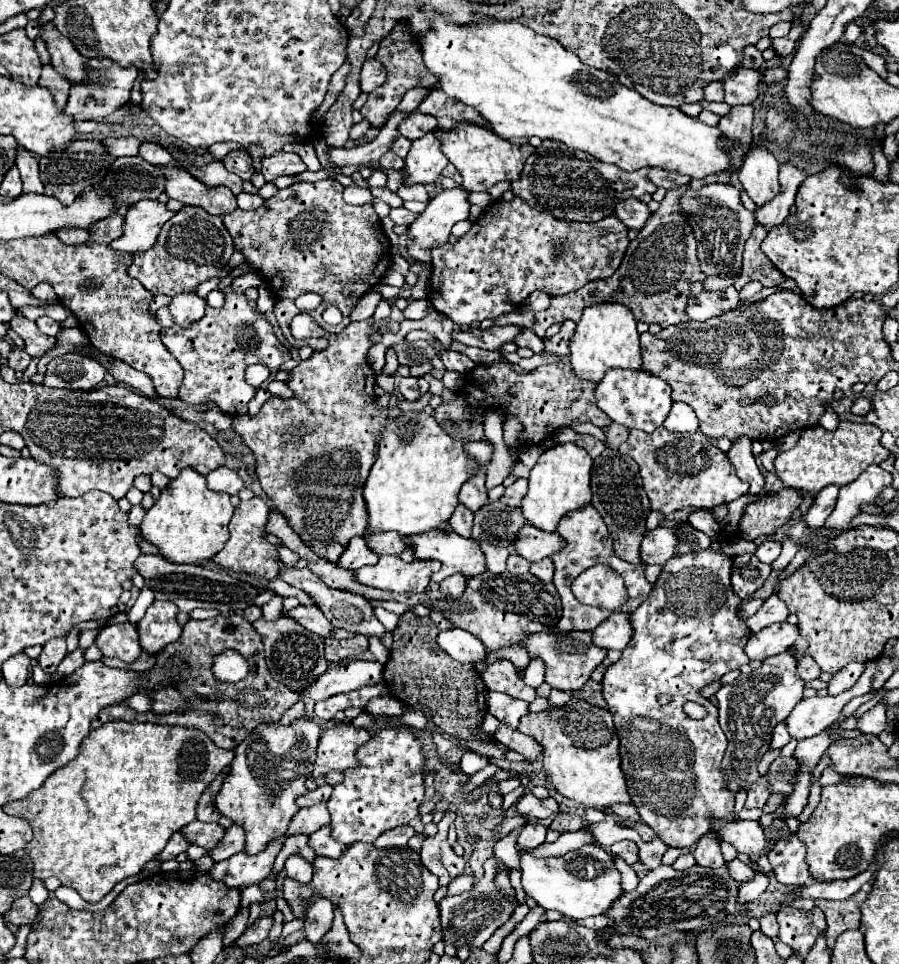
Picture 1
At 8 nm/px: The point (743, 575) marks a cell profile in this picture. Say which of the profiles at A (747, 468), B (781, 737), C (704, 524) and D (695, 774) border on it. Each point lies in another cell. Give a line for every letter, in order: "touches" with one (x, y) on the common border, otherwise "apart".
A: apart
B: apart
C: apart
D: touches (731, 581)

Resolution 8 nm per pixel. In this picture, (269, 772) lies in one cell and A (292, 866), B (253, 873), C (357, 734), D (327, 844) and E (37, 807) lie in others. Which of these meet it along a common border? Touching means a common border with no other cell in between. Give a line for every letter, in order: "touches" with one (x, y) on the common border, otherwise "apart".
A: apart
B: touches (263, 849)
C: touches (315, 754)
D: apart
E: touches (232, 760)

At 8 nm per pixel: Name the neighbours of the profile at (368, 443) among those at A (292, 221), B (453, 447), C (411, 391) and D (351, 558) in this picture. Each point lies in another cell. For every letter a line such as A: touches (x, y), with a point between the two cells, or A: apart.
A: touches (290, 326)
B: touches (369, 473)
C: apart
D: touches (347, 545)

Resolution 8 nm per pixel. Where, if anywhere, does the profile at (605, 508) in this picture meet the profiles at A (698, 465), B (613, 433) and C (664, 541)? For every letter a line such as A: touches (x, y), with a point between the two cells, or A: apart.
A: touches (639, 475)
B: touches (611, 447)
C: touches (640, 546)

